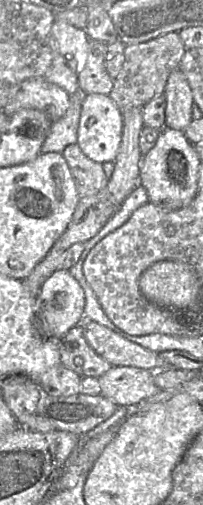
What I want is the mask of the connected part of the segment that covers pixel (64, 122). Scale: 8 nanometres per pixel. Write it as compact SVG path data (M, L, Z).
M81 92L70 94L70 104L65 115L52 123L42 147L41 154L60 153L69 145L77 143L79 119L83 96Z

